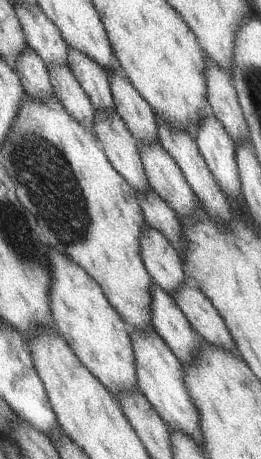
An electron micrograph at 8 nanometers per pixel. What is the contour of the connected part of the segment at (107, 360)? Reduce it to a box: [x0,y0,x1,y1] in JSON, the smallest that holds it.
[49,252,138,398]

